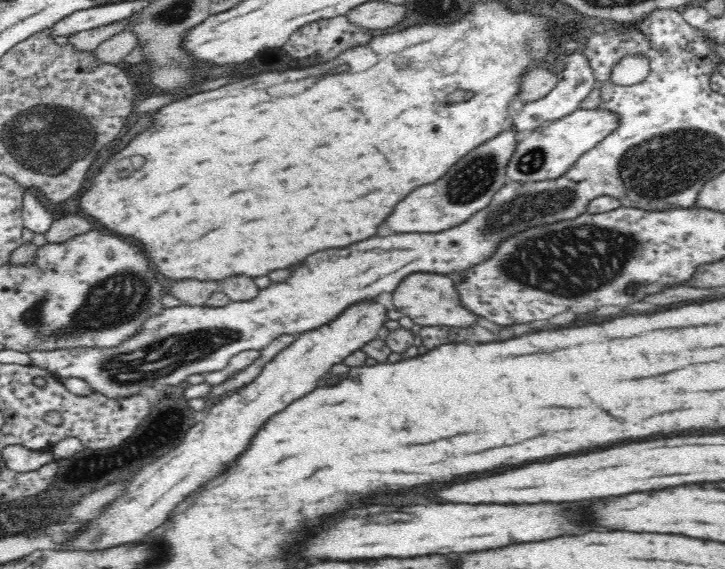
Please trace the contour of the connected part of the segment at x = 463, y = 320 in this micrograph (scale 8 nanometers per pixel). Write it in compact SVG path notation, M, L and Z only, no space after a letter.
M416 272L406 276L393 290L393 303L395 308L404 316L409 316L415 324L425 326L470 326L474 324L474 316L460 308L460 302L454 294L454 282L448 276Z

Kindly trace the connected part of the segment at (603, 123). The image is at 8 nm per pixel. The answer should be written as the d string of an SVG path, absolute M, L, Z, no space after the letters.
M595 108L593 110L576 109L564 118L551 121L536 129L534 134L518 142L514 156L506 168L511 182L544 182L562 178L572 165L588 150L592 150L605 136L617 127L615 114Z

